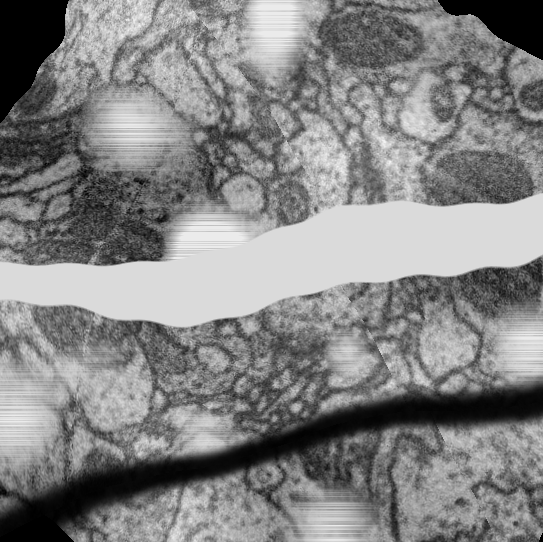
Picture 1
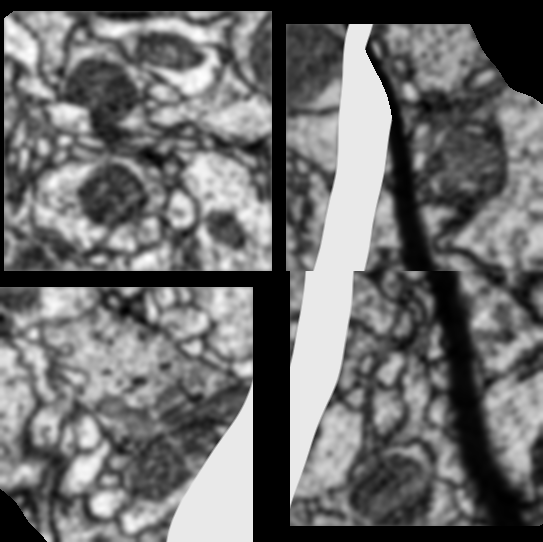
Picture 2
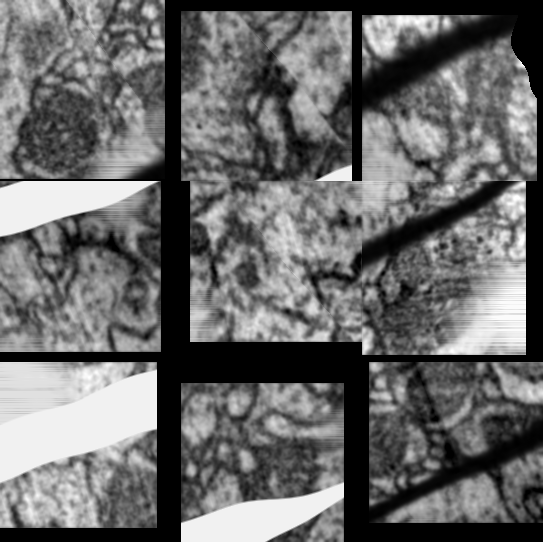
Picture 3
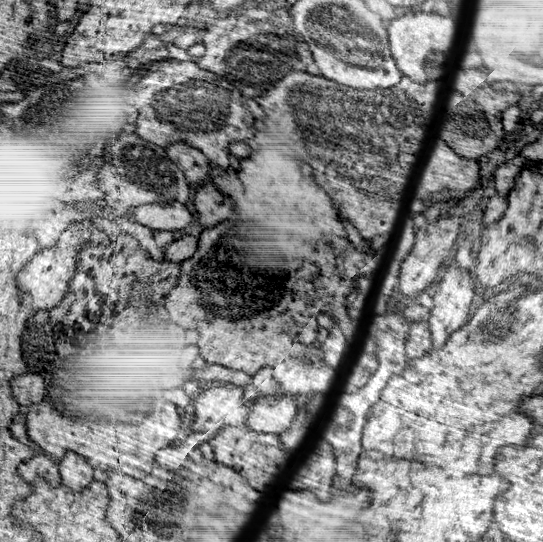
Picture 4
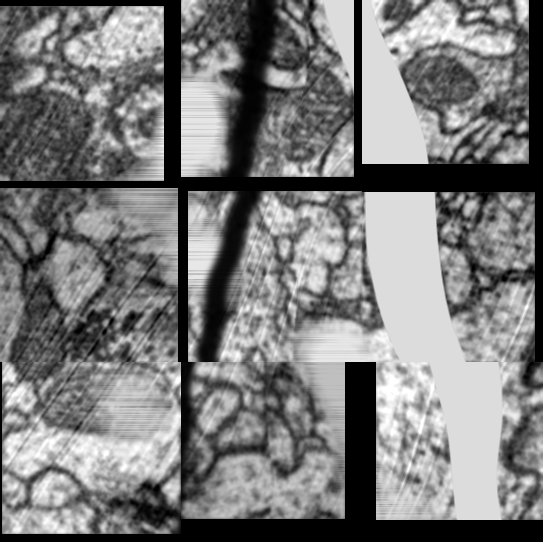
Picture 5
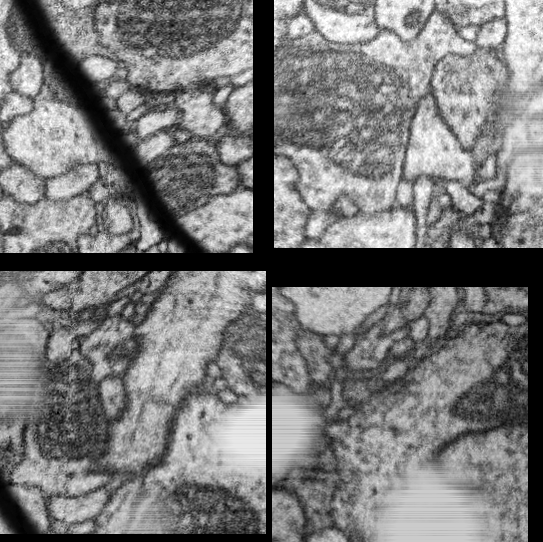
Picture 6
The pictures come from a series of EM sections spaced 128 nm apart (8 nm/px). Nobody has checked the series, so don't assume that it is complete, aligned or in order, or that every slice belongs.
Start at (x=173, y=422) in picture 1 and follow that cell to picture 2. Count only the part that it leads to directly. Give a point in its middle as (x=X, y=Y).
(x=392, y=364)

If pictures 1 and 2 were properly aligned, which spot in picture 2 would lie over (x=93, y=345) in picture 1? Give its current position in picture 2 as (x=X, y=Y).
(x=189, y=454)

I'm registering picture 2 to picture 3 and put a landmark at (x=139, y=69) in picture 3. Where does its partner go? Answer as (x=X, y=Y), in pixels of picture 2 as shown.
(x=69, y=180)

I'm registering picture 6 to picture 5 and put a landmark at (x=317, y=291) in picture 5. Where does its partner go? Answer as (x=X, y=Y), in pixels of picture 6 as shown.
(x=350, y=341)

